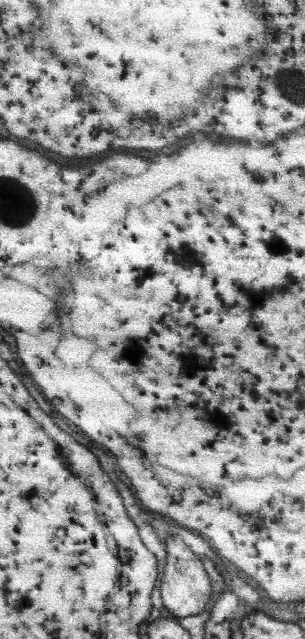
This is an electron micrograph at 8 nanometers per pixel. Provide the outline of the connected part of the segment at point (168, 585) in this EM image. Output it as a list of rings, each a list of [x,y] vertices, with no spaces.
[[[174,535],[166,539],[167,543],[167,566],[165,577],[160,585],[164,605],[177,619],[183,619],[193,615],[200,615],[207,609],[211,601],[213,585],[209,572],[196,552],[182,539],[181,535]]]

